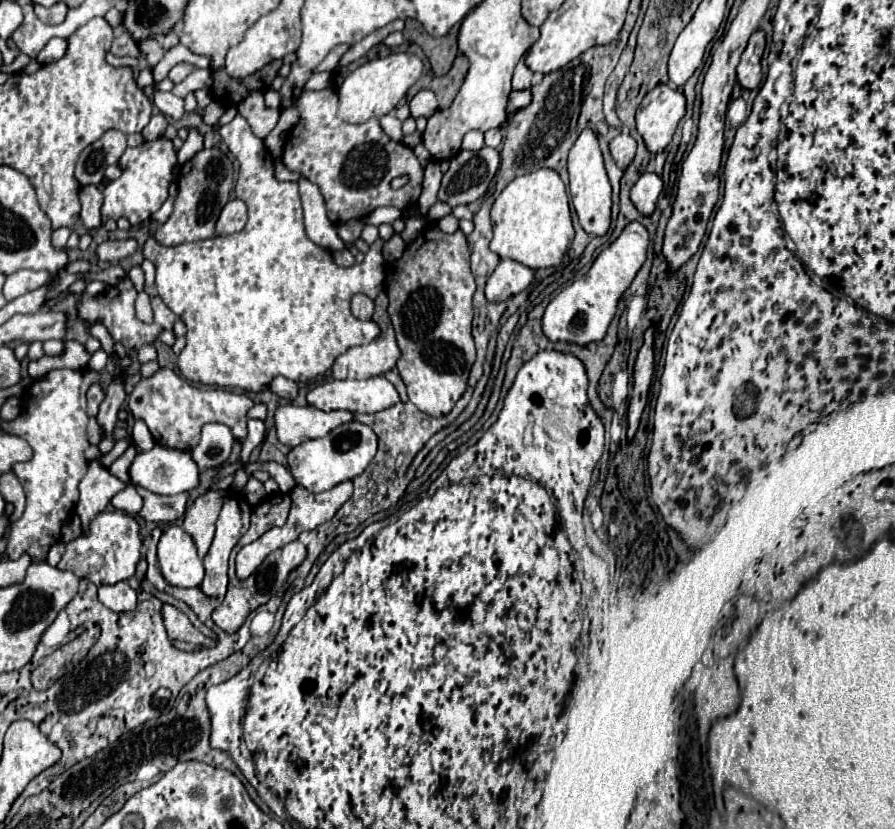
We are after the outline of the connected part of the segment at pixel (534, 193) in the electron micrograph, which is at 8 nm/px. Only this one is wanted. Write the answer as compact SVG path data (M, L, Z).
M551 168L517 176L493 202L491 250L501 258L511 258L533 270L561 264L575 236L569 201L566 185Z

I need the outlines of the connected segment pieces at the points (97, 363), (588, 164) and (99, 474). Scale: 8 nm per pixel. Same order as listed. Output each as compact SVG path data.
M97 350L97 352L91 356L91 360L89 360L89 364L87 364L87 366L89 366L91 370L101 372L101 370L105 368L105 364L107 364L107 358L109 358L109 356L107 356L107 352L105 352L105 350Z
M585 128L569 152L569 190L581 226L591 236L603 236L611 226L611 184L605 172L597 132Z
M93 460L89 464L89 470L79 484L81 498L77 504L77 514L81 516L85 532L89 530L89 520L103 512L111 498L123 488L127 488L127 482L121 482L117 476L111 476L109 470L101 468L99 460Z

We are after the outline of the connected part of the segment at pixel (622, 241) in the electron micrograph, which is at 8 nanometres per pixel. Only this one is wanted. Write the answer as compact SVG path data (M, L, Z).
M629 222L621 236L611 242L593 262L591 270L575 280L571 286L567 286L557 298L549 302L543 314L543 332L549 340L565 340L565 342L577 342L587 344L593 340L601 340L607 332L607 326L617 310L617 302L623 296L623 292L633 282L635 274L643 266L647 258L647 246L649 246L649 232L639 222Z

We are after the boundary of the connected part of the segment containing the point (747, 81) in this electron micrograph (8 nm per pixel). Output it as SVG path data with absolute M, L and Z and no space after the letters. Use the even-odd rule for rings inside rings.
M757 30L749 38L749 44L741 56L739 66L737 66L737 80L745 90L757 88L757 84L763 78L763 74L761 74L763 52L765 52L765 34L763 34L763 30Z

